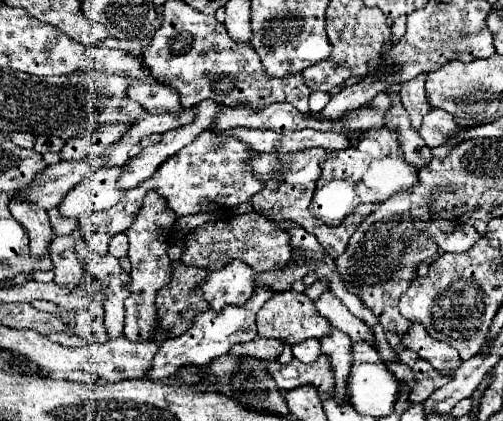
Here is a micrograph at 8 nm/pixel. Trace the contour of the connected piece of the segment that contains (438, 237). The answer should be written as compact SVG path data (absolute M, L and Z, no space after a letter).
M437 222L429 228L429 236L441 250L451 253L464 253L481 238L471 224L460 224L455 231L447 233L437 228Z

